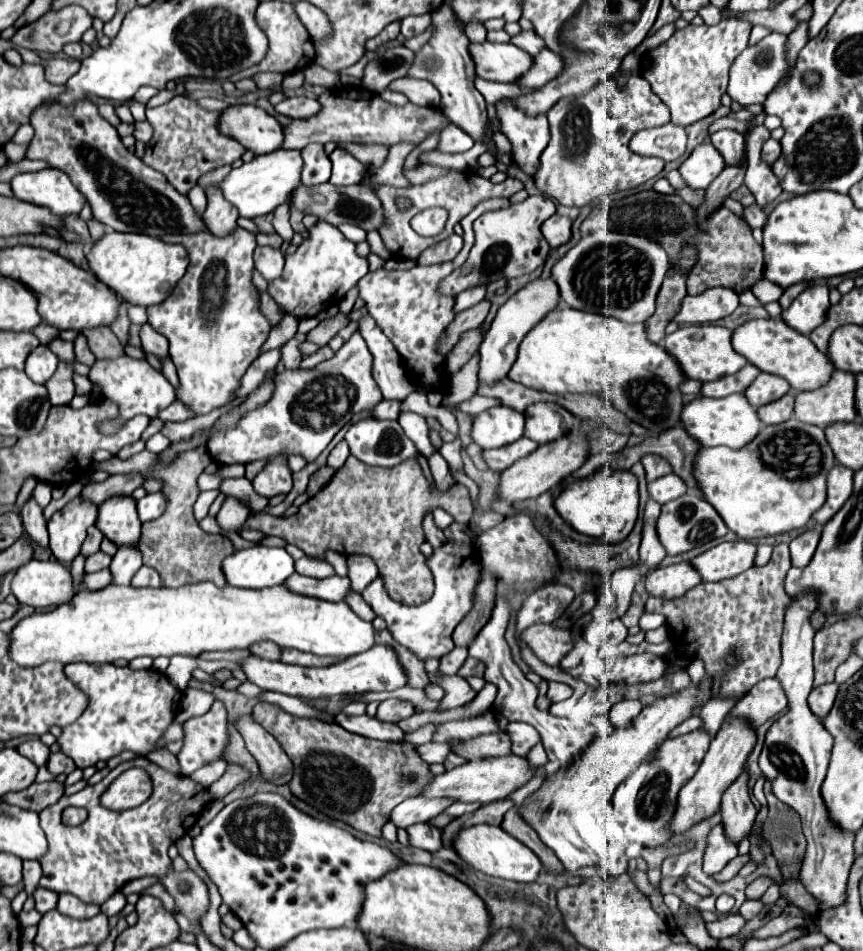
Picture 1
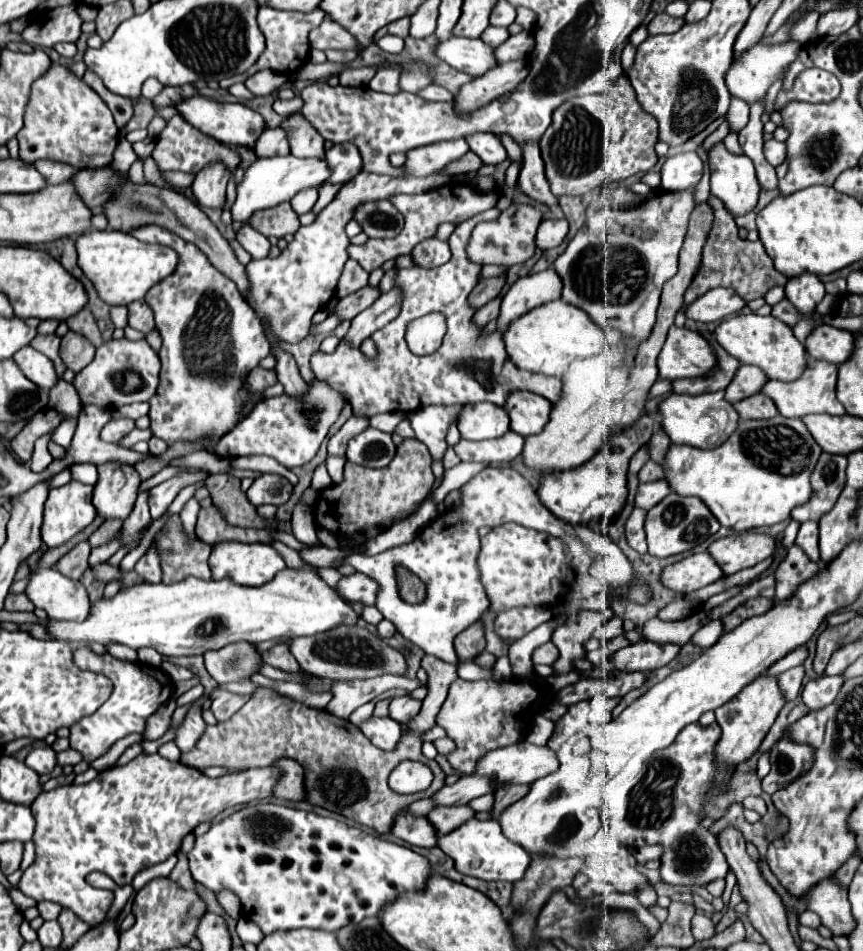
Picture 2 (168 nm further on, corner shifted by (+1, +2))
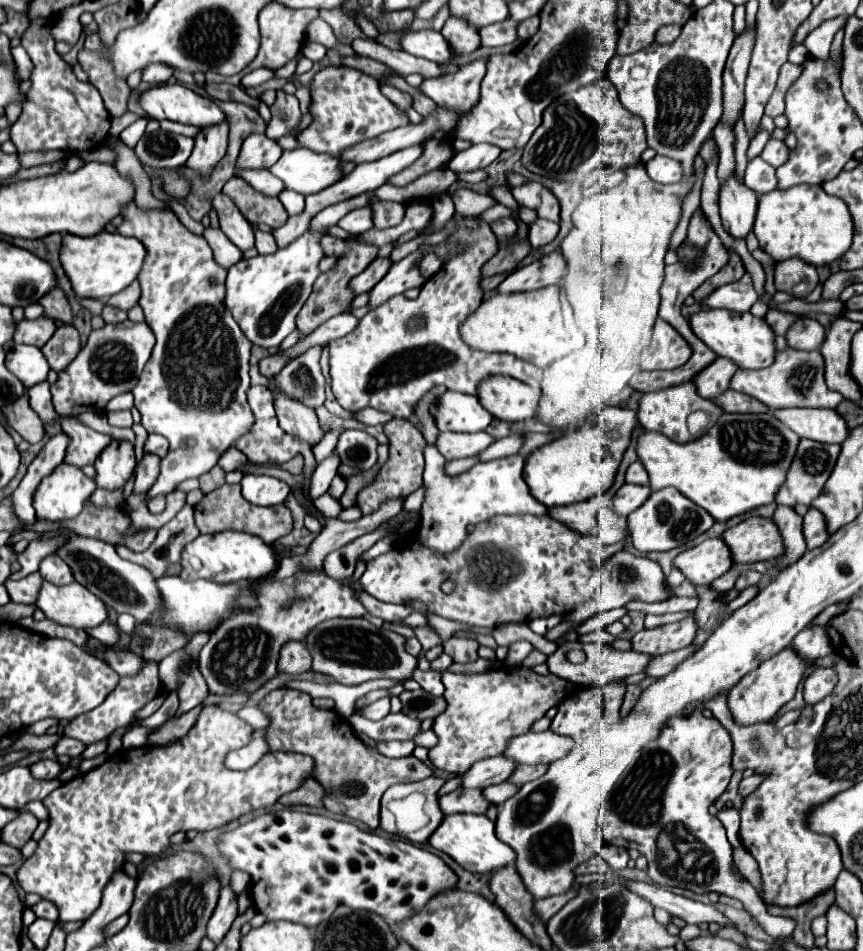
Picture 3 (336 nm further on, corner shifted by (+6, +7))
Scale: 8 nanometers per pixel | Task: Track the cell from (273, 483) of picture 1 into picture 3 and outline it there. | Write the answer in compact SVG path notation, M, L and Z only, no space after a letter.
M246 474L242 484L242 496L258 506L274 506L282 504L290 494L290 486L284 480L272 476L252 476Z

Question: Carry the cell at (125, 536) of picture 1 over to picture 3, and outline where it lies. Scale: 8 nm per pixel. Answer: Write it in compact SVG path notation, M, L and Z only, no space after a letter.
M114 440L108 448L102 450L102 454L96 458L96 486L104 490L118 490L124 488L134 474L136 458L134 458L134 446L130 442Z

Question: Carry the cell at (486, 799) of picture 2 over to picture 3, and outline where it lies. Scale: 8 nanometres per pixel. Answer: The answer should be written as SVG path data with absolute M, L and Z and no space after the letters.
M502 782L502 784L498 784L498 786L484 788L484 790L482 790L482 796L484 796L488 802L492 802L492 804L502 804L506 798L514 796L514 792L518 792L516 786Z

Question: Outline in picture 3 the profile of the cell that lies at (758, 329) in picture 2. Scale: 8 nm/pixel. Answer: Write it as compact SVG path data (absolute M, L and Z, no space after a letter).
M702 310L690 318L690 326L694 334L712 348L718 356L726 356L734 360L740 368L760 370L774 364L776 356L776 334L764 318L756 318L750 312L730 312L730 310Z

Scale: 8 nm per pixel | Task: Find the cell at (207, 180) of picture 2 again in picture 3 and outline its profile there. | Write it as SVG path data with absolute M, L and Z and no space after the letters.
M216 124L212 128L204 128L196 138L192 156L188 158L186 166L200 174L204 180L210 178L218 162L226 156L228 148L228 124Z

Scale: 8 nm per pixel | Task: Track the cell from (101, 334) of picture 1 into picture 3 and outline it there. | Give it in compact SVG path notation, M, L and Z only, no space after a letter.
M54 288L50 294L46 294L40 304L46 310L46 316L50 316L52 320L60 320L64 324L72 324L74 314L72 314L72 306L64 294L62 288Z

